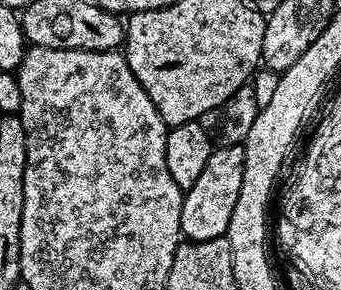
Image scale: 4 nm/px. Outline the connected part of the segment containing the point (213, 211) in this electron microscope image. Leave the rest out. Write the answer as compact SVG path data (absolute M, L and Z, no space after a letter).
M243 144L214 147L211 150L196 185L185 188L182 197L180 225L182 234L189 242L212 241L225 236L228 225L232 221L232 209L236 209L236 197L240 197L240 185L244 181Z

